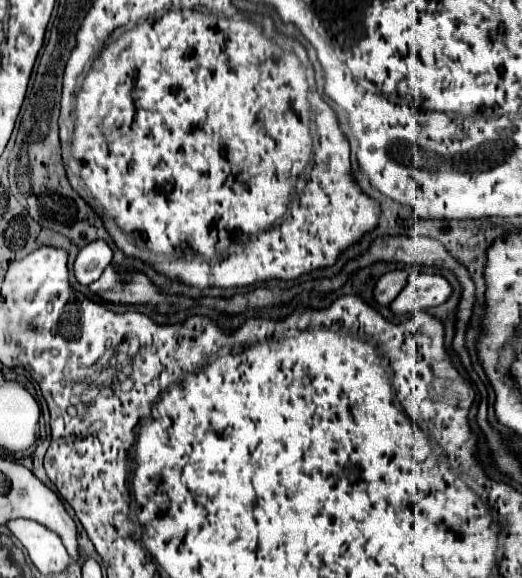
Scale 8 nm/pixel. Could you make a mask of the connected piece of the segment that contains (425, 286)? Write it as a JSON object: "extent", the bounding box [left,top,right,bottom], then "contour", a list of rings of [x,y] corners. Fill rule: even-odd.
{"extent":[390,272,452,316],"contour":[[[412,272],[402,294],[390,304],[390,310],[396,316],[420,312],[426,308],[440,306],[442,302],[448,300],[450,294],[452,288],[442,276],[428,272]]]}

